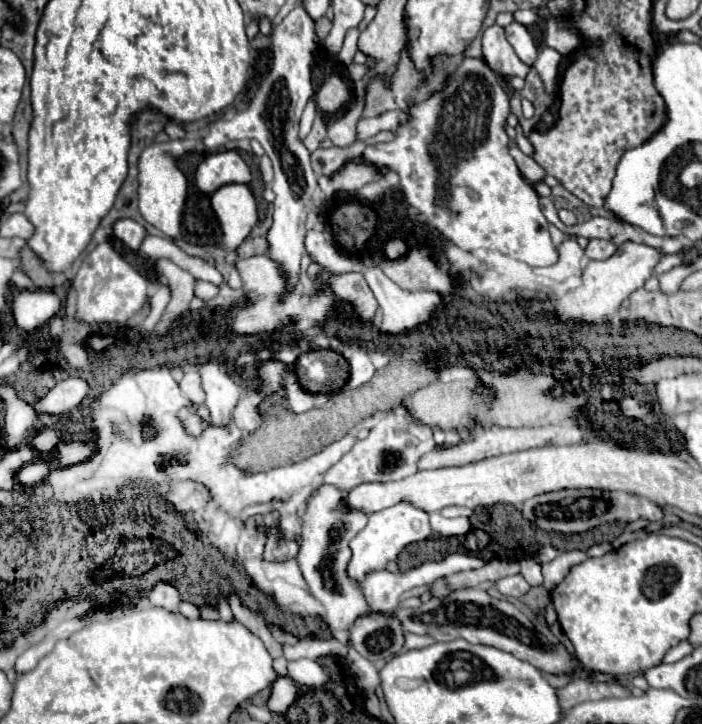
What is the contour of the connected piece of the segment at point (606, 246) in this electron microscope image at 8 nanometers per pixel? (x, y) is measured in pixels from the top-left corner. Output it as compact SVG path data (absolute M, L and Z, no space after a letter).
M592 238L584 250L584 254L592 260L606 260L616 252L616 246L610 240L596 240Z

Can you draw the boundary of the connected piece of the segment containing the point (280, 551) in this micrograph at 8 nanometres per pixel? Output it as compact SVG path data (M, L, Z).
M278 540L276 544L268 544L266 558L268 560L290 560L296 558L298 544L294 540Z

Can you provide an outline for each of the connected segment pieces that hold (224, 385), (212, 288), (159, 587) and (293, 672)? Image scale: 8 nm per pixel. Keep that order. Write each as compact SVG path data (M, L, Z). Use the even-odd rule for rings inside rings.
M198 364L194 370L202 378L202 388L206 394L206 408L210 412L212 426L228 426L232 422L232 408L242 396L242 388L234 384L226 374L218 370L216 364Z
M196 280L196 286L194 286L194 296L208 302L212 298L218 296L218 286L216 284L210 284L210 282L204 282L204 280Z
M156 582L148 592L148 600L152 606L162 606L168 612L178 610L178 590L170 582Z
M296 660L296 662L288 662L288 676L296 680L298 686L306 686L306 688L314 688L314 686L324 686L330 678L326 674L326 670L316 662L316 660Z

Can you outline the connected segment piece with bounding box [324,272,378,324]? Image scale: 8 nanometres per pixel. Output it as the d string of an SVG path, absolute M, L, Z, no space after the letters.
M344 272L344 274L330 274L324 284L330 284L332 294L338 300L350 302L356 316L362 322L374 322L378 304L376 298L372 296L372 290L368 288L364 276L360 272Z

